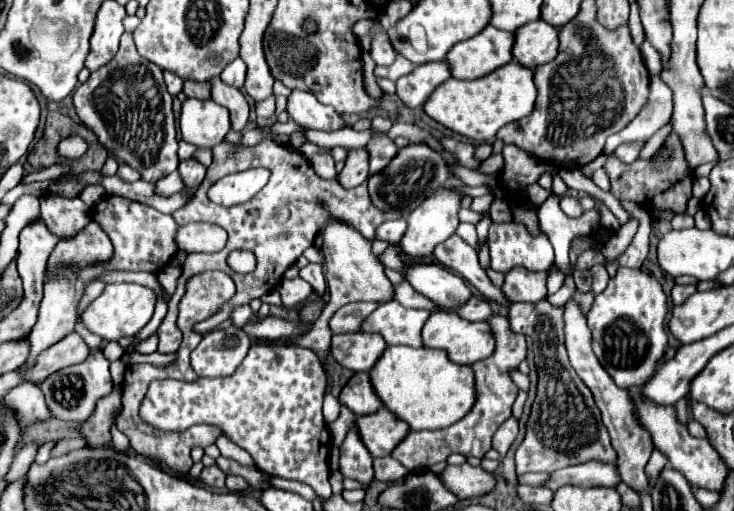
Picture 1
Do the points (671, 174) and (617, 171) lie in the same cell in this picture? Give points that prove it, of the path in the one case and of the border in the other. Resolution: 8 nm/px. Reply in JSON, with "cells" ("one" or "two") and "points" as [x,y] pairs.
{"cells":"one","points":[[668,172],[624,168]]}

